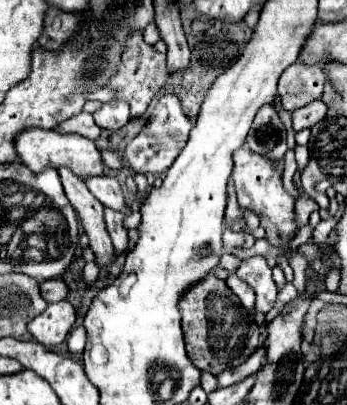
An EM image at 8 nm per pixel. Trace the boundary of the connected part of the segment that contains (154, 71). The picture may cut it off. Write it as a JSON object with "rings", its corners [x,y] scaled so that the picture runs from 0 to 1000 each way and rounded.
{"rings":[[[401,77],[395,86],[378,86],[360,136],[349,136],[349,165],[337,170],[337,185],[314,200],[314,215],[337,220],[337,244],[360,244],[378,259],[378,289],[406,289],[429,264],[435,244],[447,240],[447,230],[476,210],[481,195],[487,195],[487,175],[481,175],[476,136],[452,131],[435,111],[424,111]]]}

